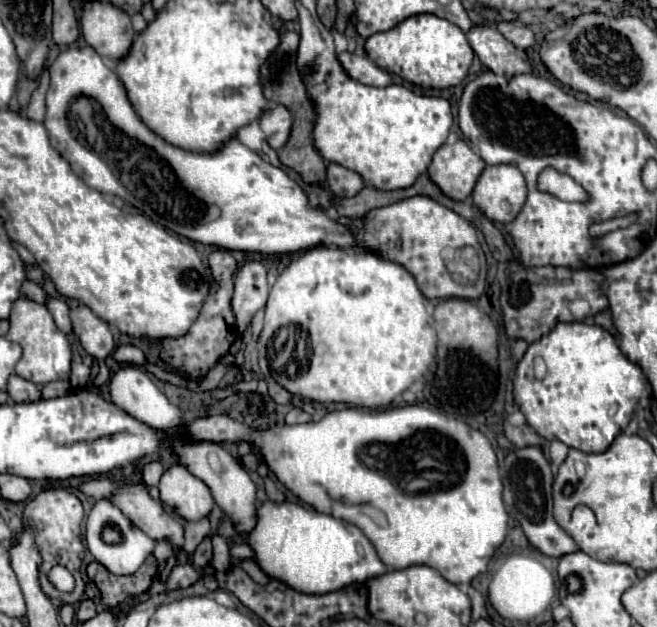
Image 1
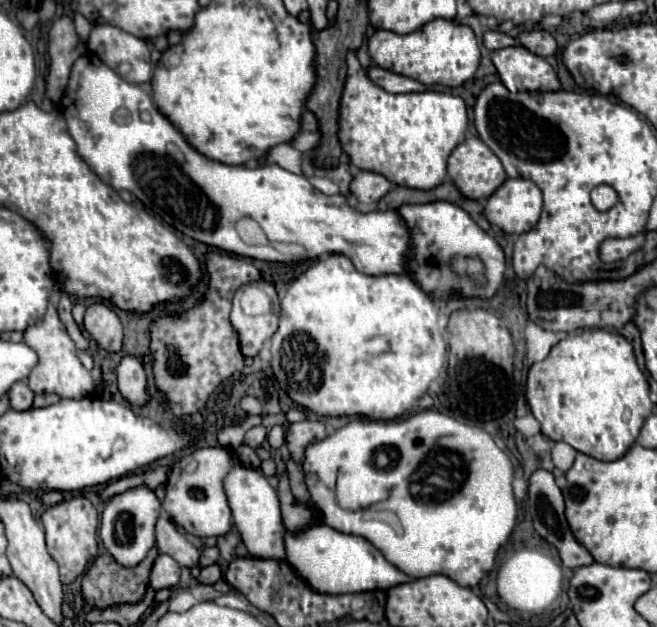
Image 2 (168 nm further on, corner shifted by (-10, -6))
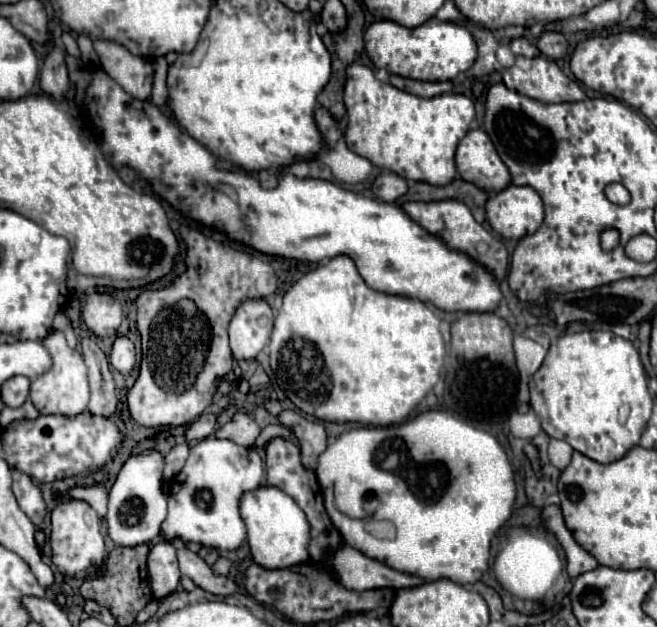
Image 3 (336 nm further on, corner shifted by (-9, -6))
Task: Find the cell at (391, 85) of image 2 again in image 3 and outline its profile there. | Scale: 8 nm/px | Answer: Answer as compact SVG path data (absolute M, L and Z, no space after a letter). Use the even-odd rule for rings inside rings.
M389 75L389 83L401 91L407 91L417 97L435 97L441 93L451 91L451 83L429 83L429 81L413 81L399 75Z

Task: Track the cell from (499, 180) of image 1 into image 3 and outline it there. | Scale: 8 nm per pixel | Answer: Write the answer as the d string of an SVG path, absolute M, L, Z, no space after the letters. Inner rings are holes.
M509 185L489 197L485 213L495 233L505 239L521 239L535 233L543 223L543 201L527 185Z

